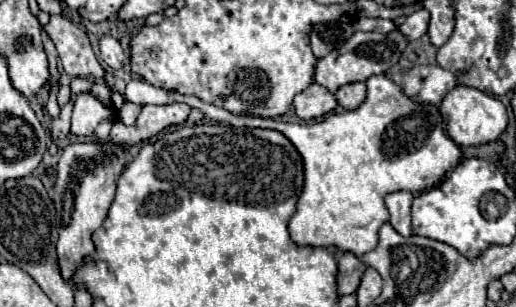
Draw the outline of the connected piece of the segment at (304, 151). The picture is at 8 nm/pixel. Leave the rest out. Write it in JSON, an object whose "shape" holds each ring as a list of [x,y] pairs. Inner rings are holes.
{"shape":[[[385,75],[367,79],[365,101],[347,113],[331,113],[319,123],[281,123],[271,118],[236,116],[223,108],[203,103],[195,96],[157,89],[143,79],[131,79],[123,93],[125,101],[137,105],[169,105],[185,102],[205,116],[233,127],[275,129],[281,131],[301,153],[305,163],[305,185],[297,211],[289,221],[291,239],[297,245],[333,245],[339,251],[365,255],[377,245],[379,227],[389,221],[383,197],[393,191],[421,193],[441,183],[445,173],[453,171],[463,159],[463,151],[449,139],[439,107],[419,103],[403,95],[401,87]]]}

